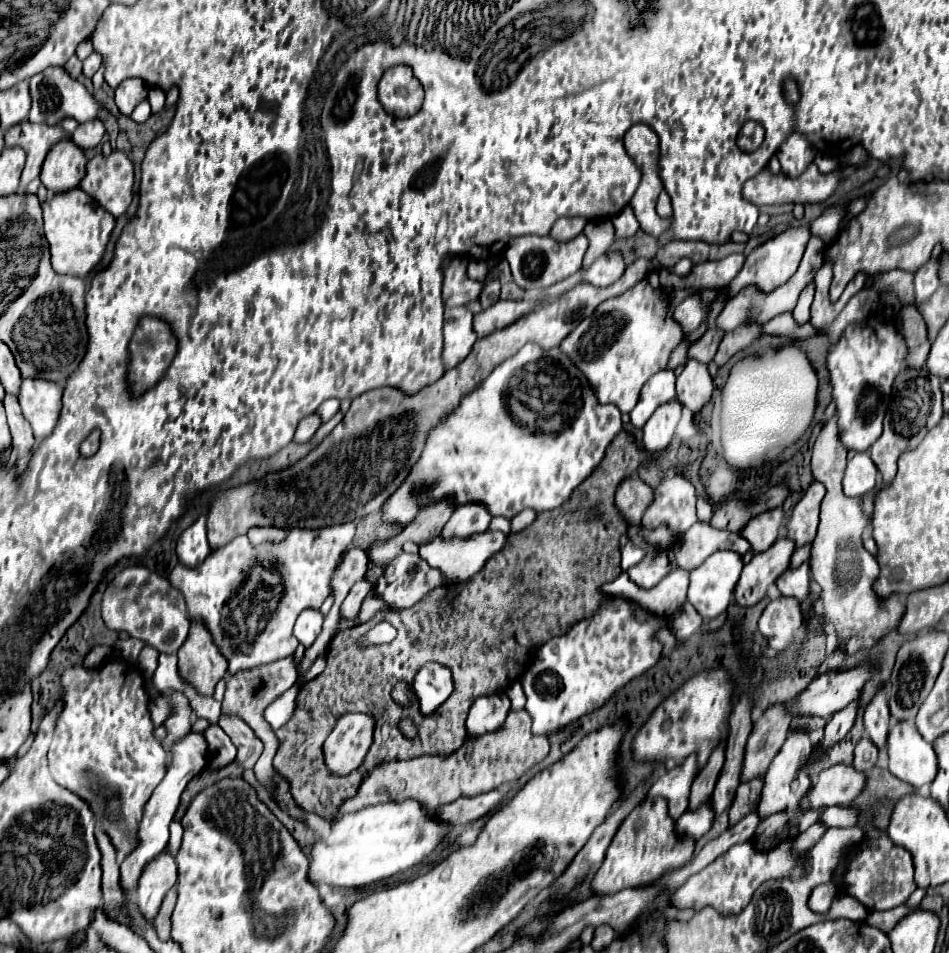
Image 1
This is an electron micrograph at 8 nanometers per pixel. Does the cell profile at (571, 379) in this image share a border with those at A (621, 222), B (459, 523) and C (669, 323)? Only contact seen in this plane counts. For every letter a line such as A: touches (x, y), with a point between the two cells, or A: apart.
A: apart
B: touches (477, 503)
C: touches (588, 381)

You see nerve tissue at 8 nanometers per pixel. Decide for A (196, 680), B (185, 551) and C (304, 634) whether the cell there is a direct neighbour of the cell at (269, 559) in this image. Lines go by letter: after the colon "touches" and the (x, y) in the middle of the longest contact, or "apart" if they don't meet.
A: touches (214, 642)
B: touches (195, 566)
C: touches (297, 618)

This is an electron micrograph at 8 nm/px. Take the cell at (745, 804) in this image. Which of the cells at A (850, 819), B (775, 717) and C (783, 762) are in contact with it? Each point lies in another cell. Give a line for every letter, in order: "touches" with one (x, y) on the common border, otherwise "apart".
A: apart
B: touches (753, 778)
C: touches (760, 793)

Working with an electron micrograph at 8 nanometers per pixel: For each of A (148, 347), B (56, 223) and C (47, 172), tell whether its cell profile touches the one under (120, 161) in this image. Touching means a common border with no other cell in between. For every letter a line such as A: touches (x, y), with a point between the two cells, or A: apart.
A: apart
B: touches (96, 201)
C: touches (83, 174)

